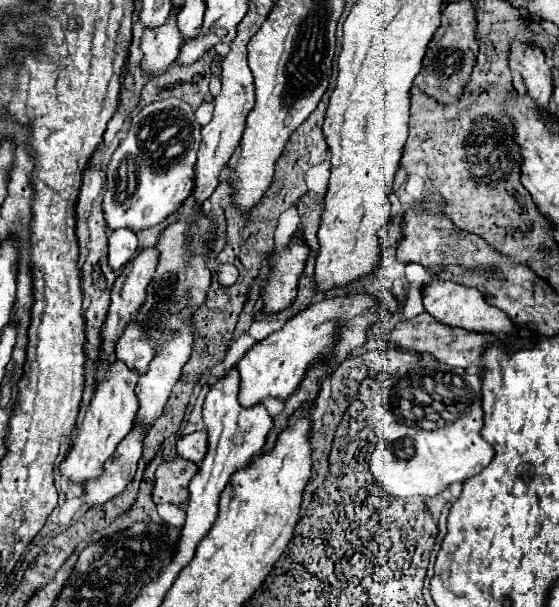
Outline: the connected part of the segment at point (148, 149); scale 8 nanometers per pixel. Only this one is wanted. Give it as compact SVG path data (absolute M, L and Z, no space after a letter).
M170 97L170 99L150 103L132 117L128 137L124 141L120 141L118 149L114 151L114 155L106 167L106 189L104 189L104 197L102 197L104 221L106 221L108 231L112 231L108 237L108 265L116 275L138 251L138 239L134 233L162 223L192 193L192 189L194 189L192 177L194 177L194 169L196 169L198 147L200 147L200 125L194 119L192 107L188 103L184 103L182 99Z

